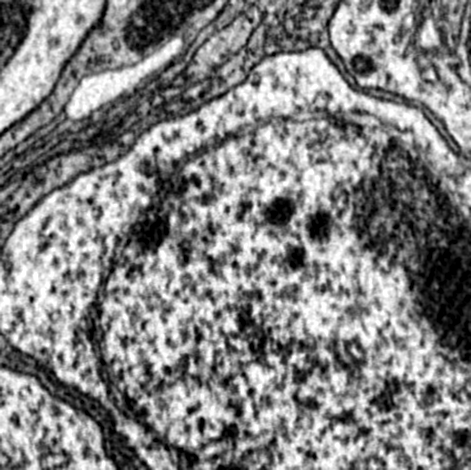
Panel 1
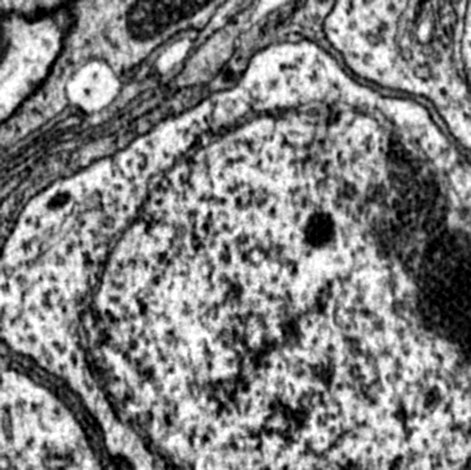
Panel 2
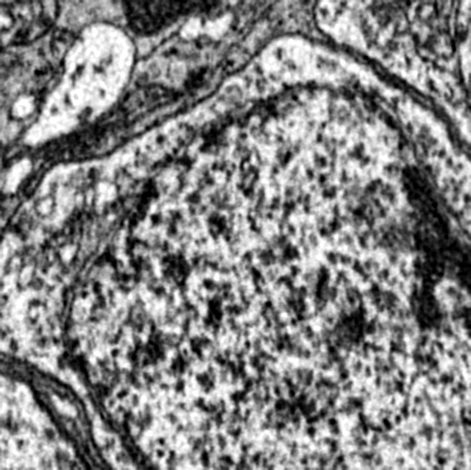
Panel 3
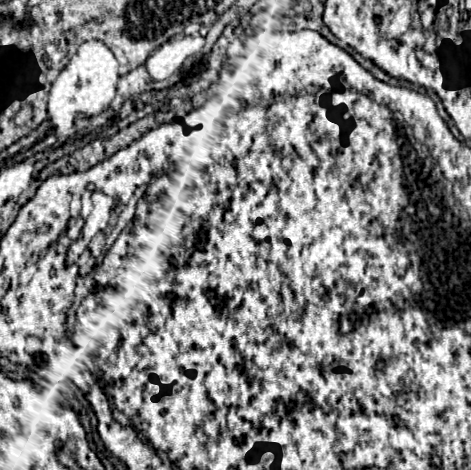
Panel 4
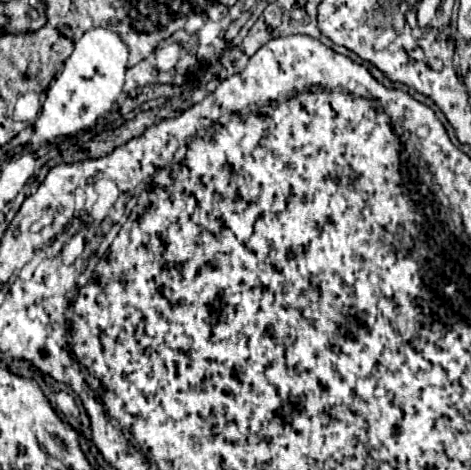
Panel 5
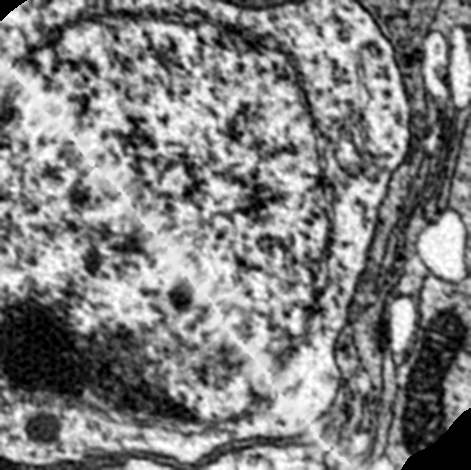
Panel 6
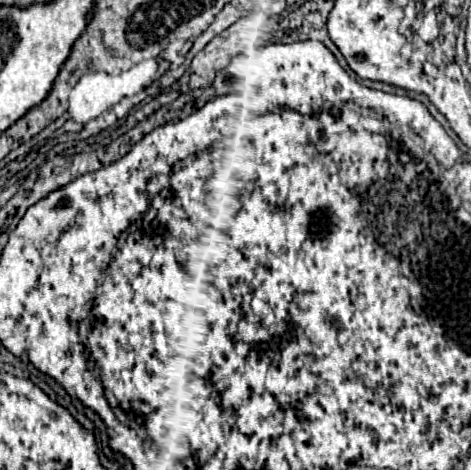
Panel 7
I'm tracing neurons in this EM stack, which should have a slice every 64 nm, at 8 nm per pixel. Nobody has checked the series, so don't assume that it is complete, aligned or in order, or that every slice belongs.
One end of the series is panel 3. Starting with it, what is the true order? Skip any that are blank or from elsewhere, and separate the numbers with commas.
3, 5, 4, 6, 2, 7, 1

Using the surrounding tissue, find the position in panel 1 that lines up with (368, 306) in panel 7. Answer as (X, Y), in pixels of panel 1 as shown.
(367, 311)

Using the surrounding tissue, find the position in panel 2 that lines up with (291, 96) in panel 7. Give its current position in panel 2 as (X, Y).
(290, 101)

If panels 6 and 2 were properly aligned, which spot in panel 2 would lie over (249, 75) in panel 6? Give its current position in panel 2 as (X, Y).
(118, 339)

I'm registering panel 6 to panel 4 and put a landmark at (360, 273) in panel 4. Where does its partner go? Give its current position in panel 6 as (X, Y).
(120, 288)

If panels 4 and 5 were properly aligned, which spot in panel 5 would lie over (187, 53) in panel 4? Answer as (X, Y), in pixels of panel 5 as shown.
(190, 47)

